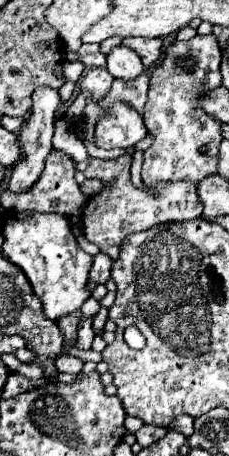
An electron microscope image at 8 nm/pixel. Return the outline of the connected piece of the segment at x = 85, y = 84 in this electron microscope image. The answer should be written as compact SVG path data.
M96 67L96 69L90 69L90 71L84 73L84 77L82 77L82 81L80 81L80 89L92 91L92 95L94 95L92 99L98 101L100 97L106 95L106 91L108 91L110 85L112 85L112 81L114 81L114 77L112 77L106 69Z

